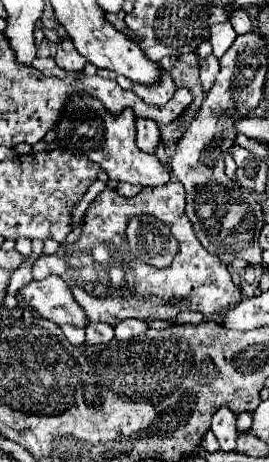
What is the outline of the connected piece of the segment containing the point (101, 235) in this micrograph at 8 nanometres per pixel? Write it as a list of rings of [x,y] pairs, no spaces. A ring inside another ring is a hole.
[[[174,176],[164,186],[146,186],[134,198],[124,198],[106,188],[88,208],[84,230],[84,236],[70,244],[64,256],[38,258],[32,274],[34,280],[42,280],[50,272],[64,272],[64,280],[76,280],[76,292],[92,292],[92,322],[116,324],[124,318],[169,320],[184,310],[220,316],[242,300],[240,288],[228,274],[228,266],[218,256],[206,252],[194,236],[192,224],[184,214],[184,188]],[[144,214],[166,220],[172,236],[178,240],[178,254],[168,268],[144,264],[128,250],[128,220]]]

